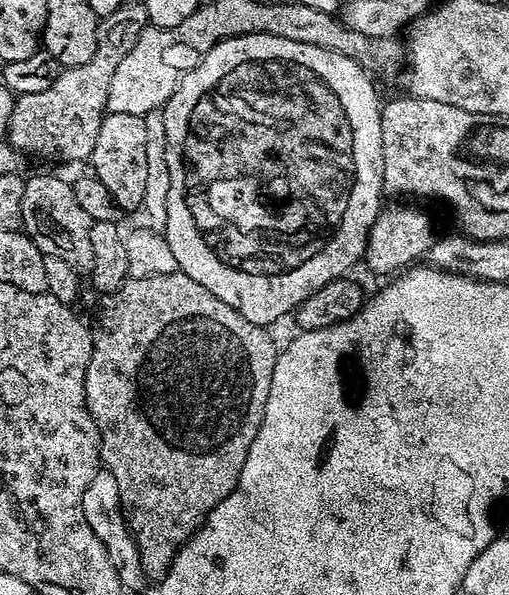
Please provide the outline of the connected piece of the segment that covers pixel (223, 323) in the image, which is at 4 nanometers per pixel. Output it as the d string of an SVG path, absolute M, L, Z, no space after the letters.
M180 271L168 273L167 275L147 275L146 277L129 277L116 289L115 292L108 294L104 298L105 301L101 305L101 310L97 313L97 326L92 326L93 350L91 351L91 359L87 363L87 375L85 376L85 406L89 409L91 419L96 423L98 431L101 432L101 464L111 474L115 475L115 483L119 483L119 495L121 496L121 508L124 512L125 519L129 523L129 530L133 532L133 538L137 544L137 550L141 553L141 562L145 564L146 574L150 578L157 579L169 570L173 565L173 556L189 542L189 538L202 528L206 517L214 512L213 509L220 501L225 501L232 495L233 489L238 488L241 472L243 471L243 463L247 459L247 455L251 451L251 443L255 439L255 435L261 426L261 420L265 418L265 408L267 407L267 395L271 391L271 375L273 368L277 362L279 352L278 346L273 346L273 341L269 338L270 330L264 325L256 325L247 319L243 319L243 315L239 315L239 311L235 311L231 307L227 307L227 303L223 303L223 299L219 299L215 295L211 295L211 291L207 291L207 287L203 287L199 283L195 283L195 279L191 279L187 274Z

